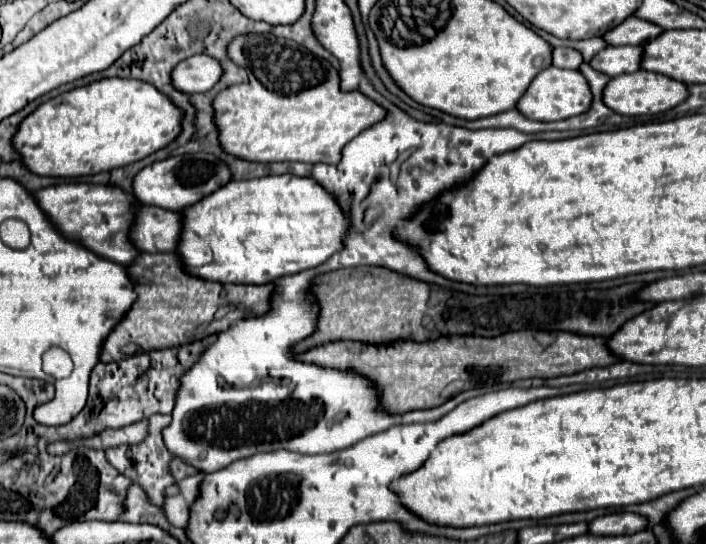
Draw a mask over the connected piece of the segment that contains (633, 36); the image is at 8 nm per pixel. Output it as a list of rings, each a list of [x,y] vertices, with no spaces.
[[[631,16],[629,20],[615,26],[613,32],[607,32],[603,38],[611,46],[623,46],[623,44],[641,44],[643,46],[649,40],[655,40],[661,32],[663,32],[663,28],[659,28],[657,24]]]

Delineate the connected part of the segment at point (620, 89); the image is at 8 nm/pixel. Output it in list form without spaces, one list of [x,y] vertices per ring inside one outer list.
[[[647,70],[611,78],[611,82],[605,86],[605,104],[609,104],[609,108],[613,108],[613,112],[625,114],[625,116],[659,114],[659,112],[665,112],[665,110],[679,106],[687,98],[689,98],[687,84],[673,80],[669,76],[657,74],[657,72],[647,72]]]

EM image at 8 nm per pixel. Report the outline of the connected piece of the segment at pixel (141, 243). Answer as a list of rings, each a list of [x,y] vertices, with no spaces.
[[[141,206],[137,224],[133,224],[133,240],[141,252],[175,252],[183,232],[181,212],[157,206]]]

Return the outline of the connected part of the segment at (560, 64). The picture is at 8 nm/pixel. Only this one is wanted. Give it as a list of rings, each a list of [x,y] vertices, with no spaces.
[[[563,46],[563,48],[555,48],[553,50],[553,64],[557,68],[579,68],[583,64],[583,56],[581,52],[577,52],[575,48]]]

